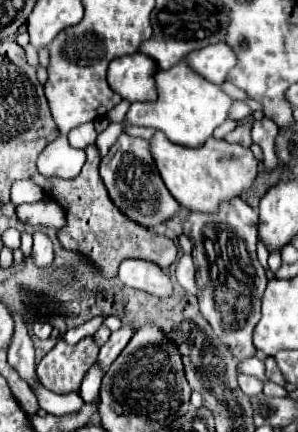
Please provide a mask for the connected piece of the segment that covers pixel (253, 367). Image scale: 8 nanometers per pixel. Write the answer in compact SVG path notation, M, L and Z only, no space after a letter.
M249 357L247 359L247 363L243 363L243 361L239 361L239 371L241 373L249 373L249 375L259 375L261 377L261 381L265 383L267 381L267 377L265 377L265 369L263 369L263 361L259 361L257 357Z

